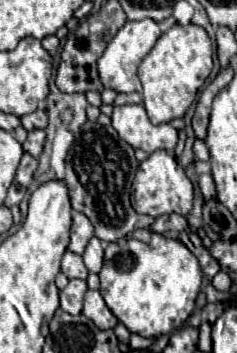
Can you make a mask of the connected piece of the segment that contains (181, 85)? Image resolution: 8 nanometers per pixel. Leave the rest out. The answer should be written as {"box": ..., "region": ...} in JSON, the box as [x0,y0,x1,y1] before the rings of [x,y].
{"box":[138,24,212,124],"region":[[[196,24],[168,28],[138,66],[138,76],[144,86],[144,108],[152,124],[164,124],[182,118],[196,100],[200,86],[212,72],[212,42],[204,28]]]}

